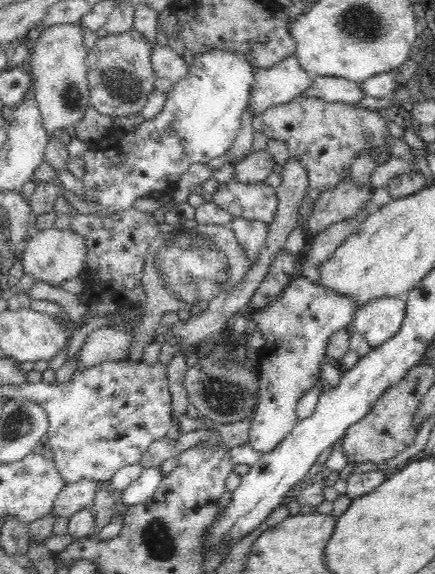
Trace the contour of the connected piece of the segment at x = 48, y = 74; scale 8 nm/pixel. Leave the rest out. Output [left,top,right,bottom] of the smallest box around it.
[28,22,89,135]

